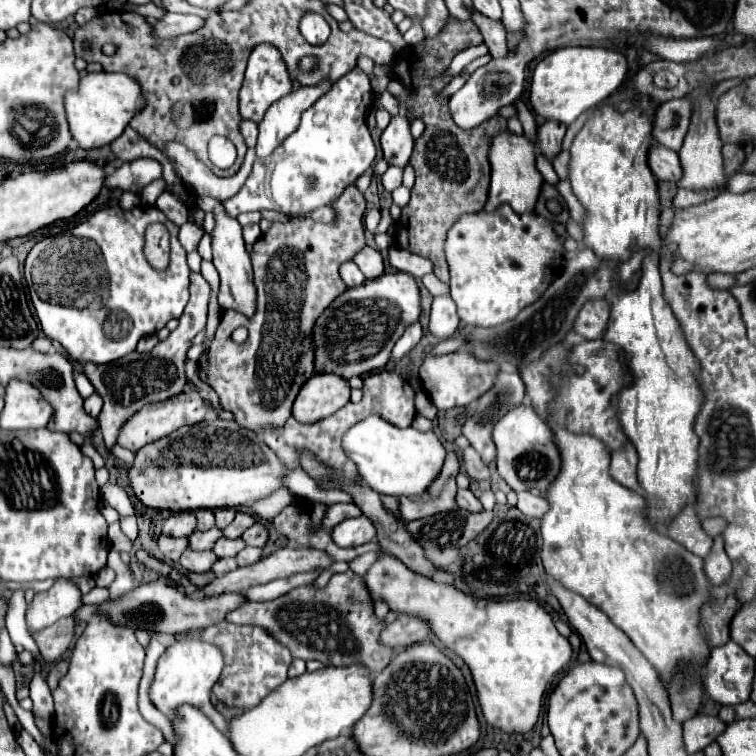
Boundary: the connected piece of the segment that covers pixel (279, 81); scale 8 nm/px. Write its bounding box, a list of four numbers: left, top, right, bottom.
[239,43,293,123]

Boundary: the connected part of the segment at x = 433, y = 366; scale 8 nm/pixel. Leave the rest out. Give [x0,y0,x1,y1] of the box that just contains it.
[419,351,499,409]

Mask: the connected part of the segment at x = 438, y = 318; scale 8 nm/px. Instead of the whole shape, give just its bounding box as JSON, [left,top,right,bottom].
[429,295,459,341]

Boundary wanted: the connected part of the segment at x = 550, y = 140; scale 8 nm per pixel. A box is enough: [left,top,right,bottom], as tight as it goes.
[537,121,567,159]

